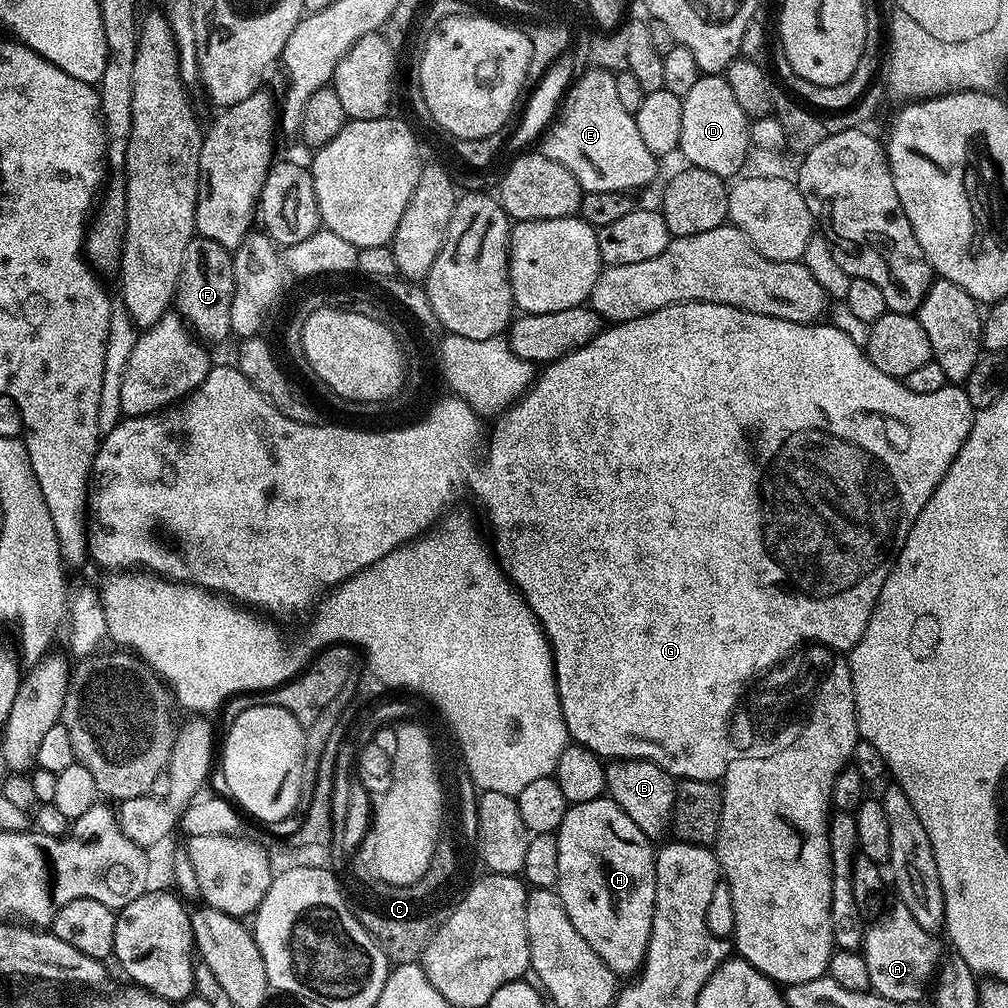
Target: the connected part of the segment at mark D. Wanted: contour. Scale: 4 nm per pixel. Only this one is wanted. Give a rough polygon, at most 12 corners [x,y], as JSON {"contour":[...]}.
{"contour":[[701,74],[684,105],[679,151],[735,177],[750,117],[720,74]]}

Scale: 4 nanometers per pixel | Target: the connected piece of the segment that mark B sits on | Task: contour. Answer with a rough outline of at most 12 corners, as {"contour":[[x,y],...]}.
{"contour":[[612,758],[606,792],[656,842],[677,781],[652,760]]}

